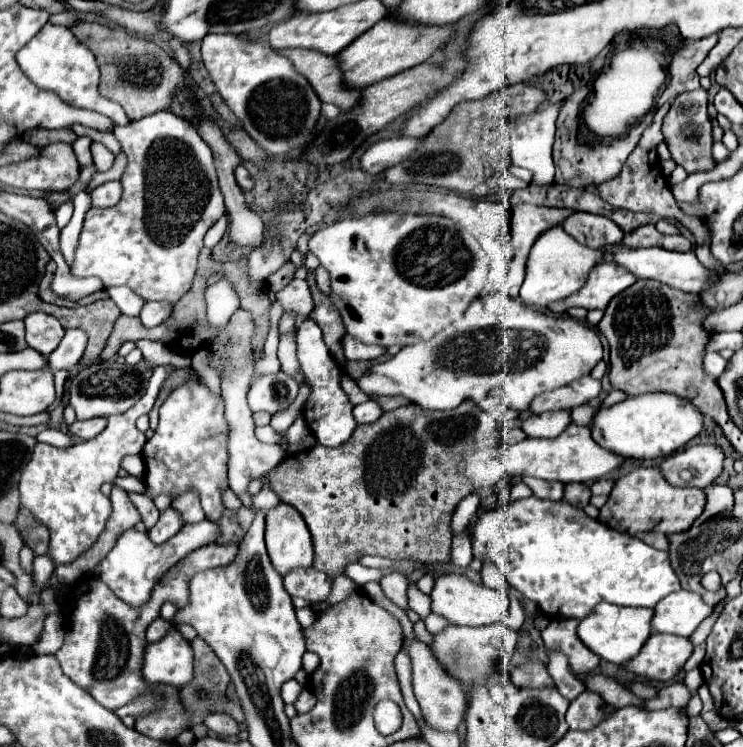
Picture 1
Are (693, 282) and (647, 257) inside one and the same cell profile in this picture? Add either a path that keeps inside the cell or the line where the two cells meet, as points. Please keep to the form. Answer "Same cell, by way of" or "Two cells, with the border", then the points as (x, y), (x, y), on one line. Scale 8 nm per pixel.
Same cell, by way of (690, 283)

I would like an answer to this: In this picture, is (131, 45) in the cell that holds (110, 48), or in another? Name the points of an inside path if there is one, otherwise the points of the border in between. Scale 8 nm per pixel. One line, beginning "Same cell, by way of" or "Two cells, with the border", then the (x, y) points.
Same cell, by way of (130, 52)

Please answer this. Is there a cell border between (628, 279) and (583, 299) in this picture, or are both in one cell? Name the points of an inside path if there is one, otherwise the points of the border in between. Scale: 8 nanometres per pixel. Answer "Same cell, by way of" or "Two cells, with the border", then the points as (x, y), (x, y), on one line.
Same cell, by way of (586, 291)

